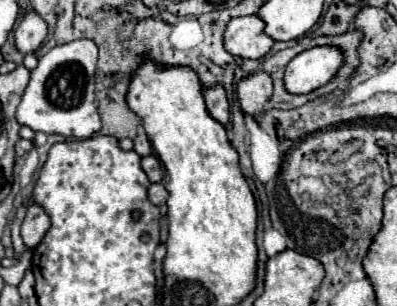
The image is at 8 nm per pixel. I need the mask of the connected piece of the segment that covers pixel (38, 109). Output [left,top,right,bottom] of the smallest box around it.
[16,40,100,138]

